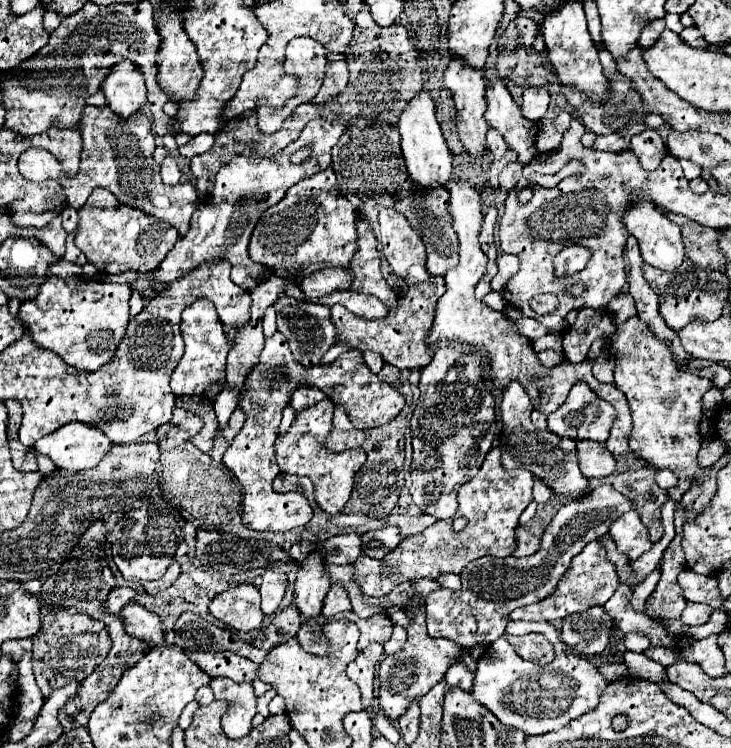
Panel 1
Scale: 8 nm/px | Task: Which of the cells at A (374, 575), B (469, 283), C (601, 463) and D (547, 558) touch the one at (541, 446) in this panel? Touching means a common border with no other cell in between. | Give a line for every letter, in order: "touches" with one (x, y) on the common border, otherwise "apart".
A: touches (512, 469)
B: touches (524, 390)
C: touches (578, 463)
D: touches (580, 497)

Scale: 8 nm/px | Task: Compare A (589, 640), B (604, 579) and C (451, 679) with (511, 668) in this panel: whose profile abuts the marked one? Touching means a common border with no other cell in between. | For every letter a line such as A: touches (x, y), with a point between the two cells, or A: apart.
A: touches (571, 650)
B: touches (531, 620)
C: touches (472, 681)

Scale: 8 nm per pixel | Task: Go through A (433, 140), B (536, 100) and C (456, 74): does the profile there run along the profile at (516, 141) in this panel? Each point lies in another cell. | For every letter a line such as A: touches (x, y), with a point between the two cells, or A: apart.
A: apart
B: touches (525, 116)
C: touches (486, 107)

